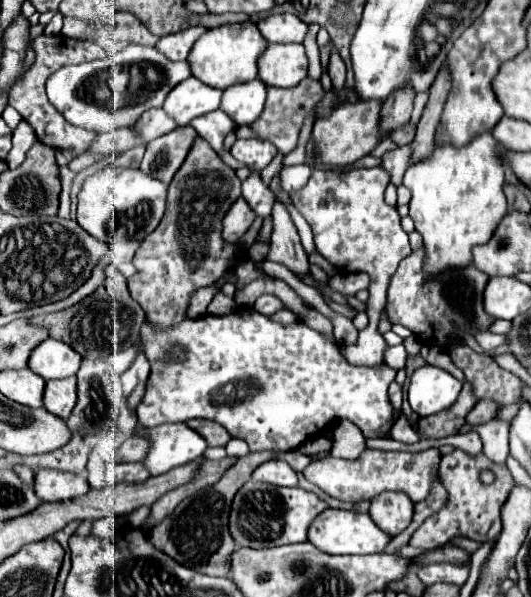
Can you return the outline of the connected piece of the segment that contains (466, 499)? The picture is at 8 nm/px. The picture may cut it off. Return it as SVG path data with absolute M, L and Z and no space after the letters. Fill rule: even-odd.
M455 448L453 452L449 452L441 458L441 478L443 478L443 486L449 492L447 506L441 508L437 514L429 516L413 532L409 546L419 548L419 550L433 550L433 548L447 544L455 536L465 536L465 538L471 538L477 542L495 540L501 532L501 518L499 518L501 504L507 500L509 490L513 488L513 478L507 470L507 464L497 464L497 462L489 460L483 452L471 456L471 454ZM483 468L493 470L497 476L491 486L483 486L479 482L479 472Z

